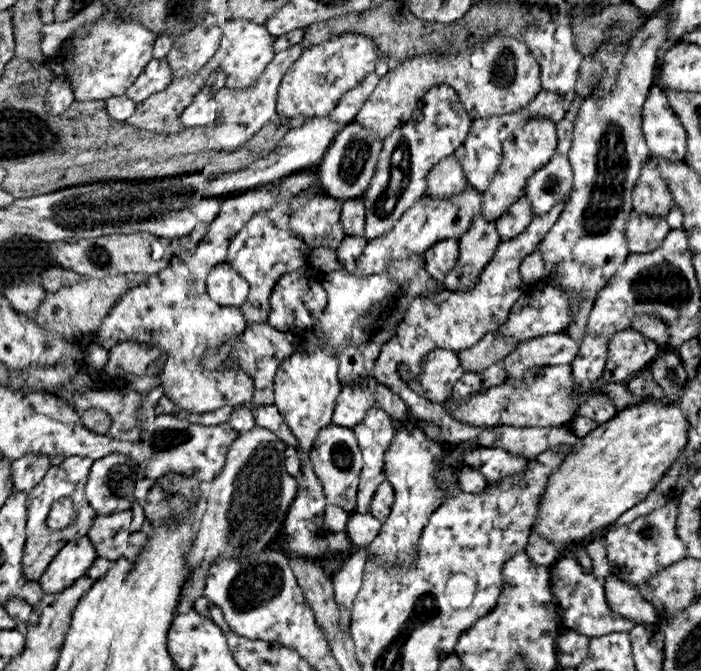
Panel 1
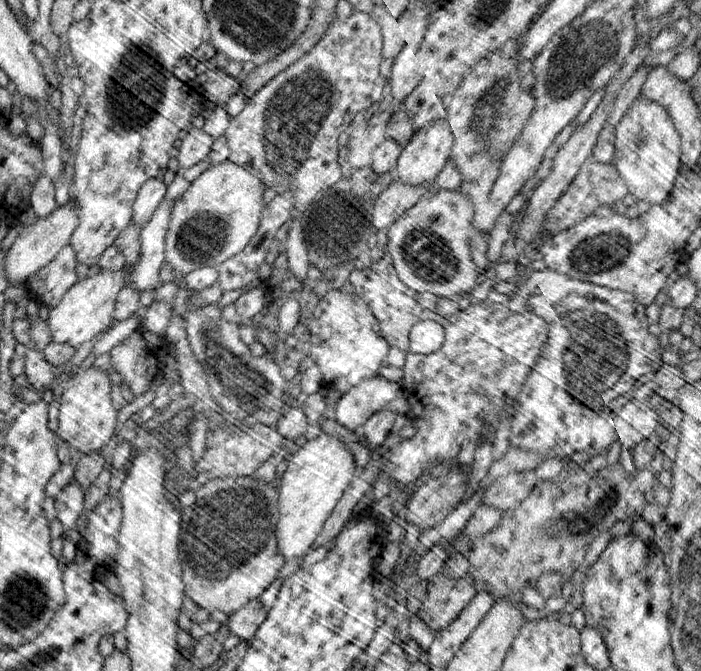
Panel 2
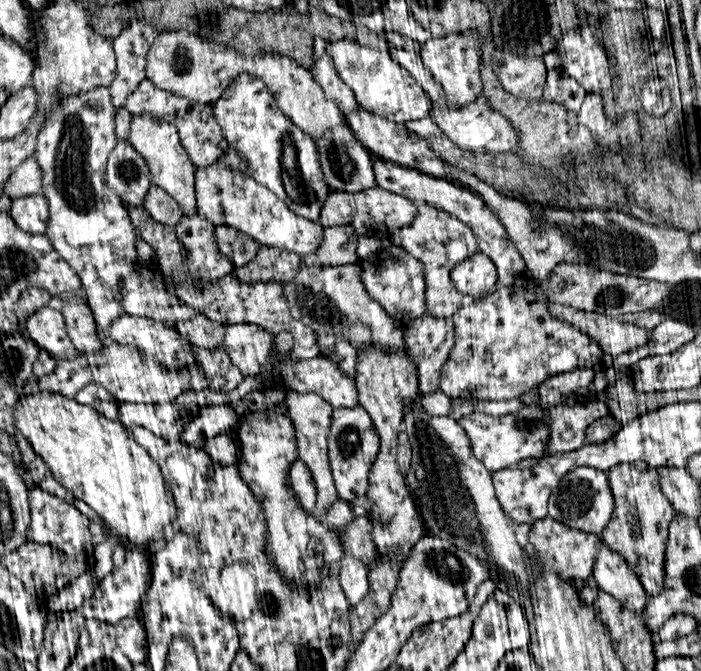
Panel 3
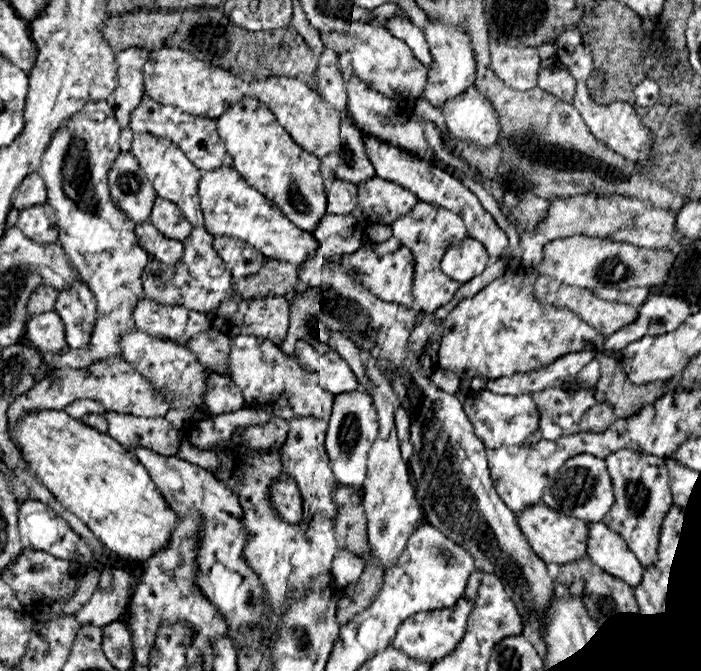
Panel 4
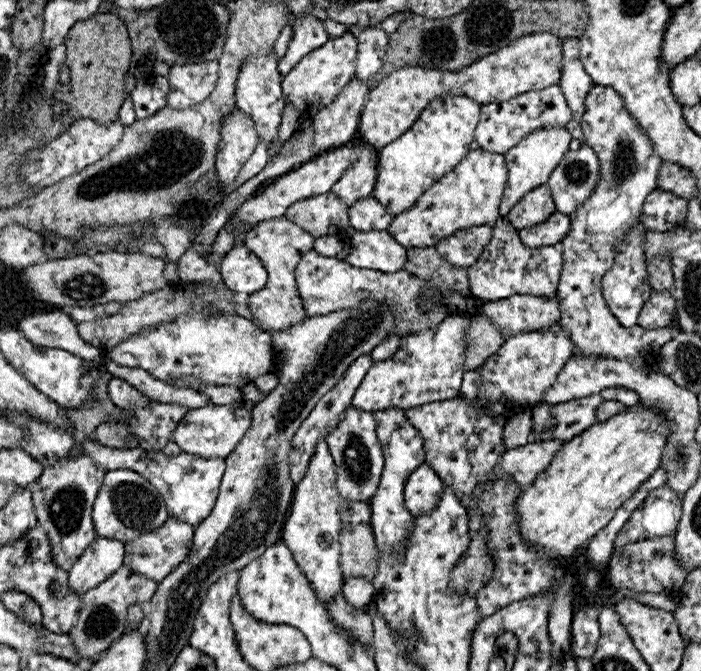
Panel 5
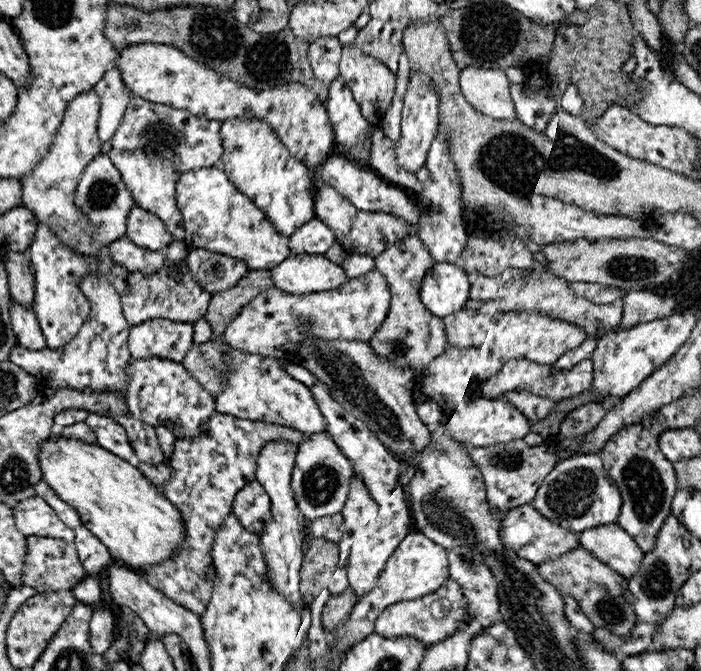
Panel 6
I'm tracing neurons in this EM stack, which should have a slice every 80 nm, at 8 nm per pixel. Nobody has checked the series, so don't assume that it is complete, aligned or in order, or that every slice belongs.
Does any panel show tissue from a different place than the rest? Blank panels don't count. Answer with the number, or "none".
2

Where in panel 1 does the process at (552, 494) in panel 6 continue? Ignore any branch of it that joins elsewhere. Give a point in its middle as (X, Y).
(115, 484)

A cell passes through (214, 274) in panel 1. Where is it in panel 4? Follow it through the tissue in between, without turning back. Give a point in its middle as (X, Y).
(468, 259)

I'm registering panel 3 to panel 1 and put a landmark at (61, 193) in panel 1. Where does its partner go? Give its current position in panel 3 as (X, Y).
(652, 227)

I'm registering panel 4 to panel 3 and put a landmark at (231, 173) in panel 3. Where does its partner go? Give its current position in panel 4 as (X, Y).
(239, 184)

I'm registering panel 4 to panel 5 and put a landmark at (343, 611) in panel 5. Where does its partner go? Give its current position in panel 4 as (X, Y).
(359, 596)

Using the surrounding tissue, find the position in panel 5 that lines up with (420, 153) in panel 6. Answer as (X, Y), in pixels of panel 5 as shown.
(267, 144)

